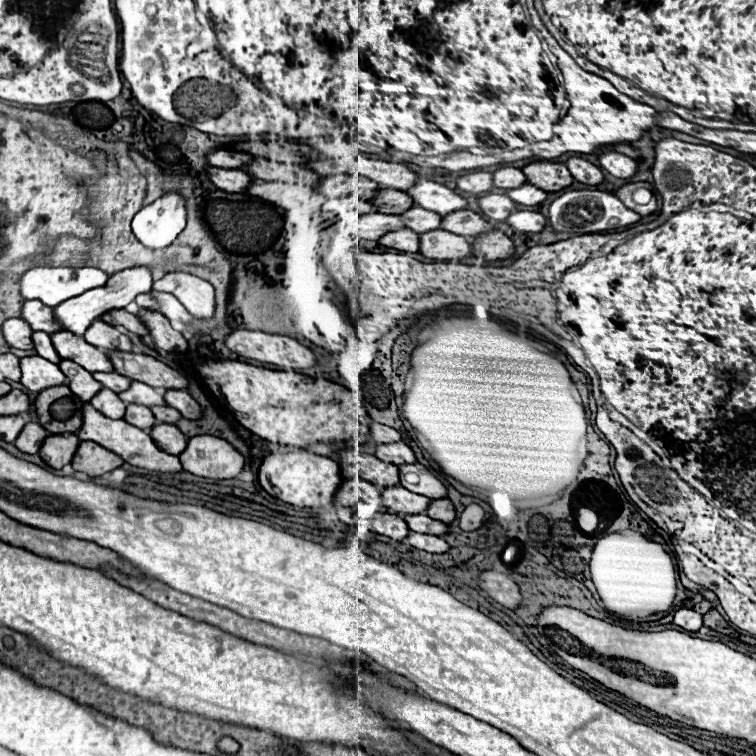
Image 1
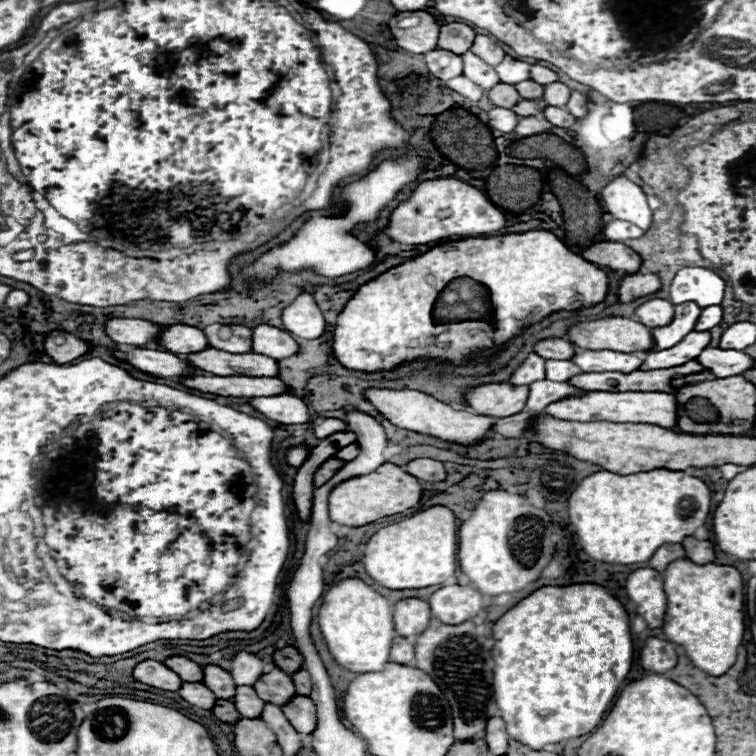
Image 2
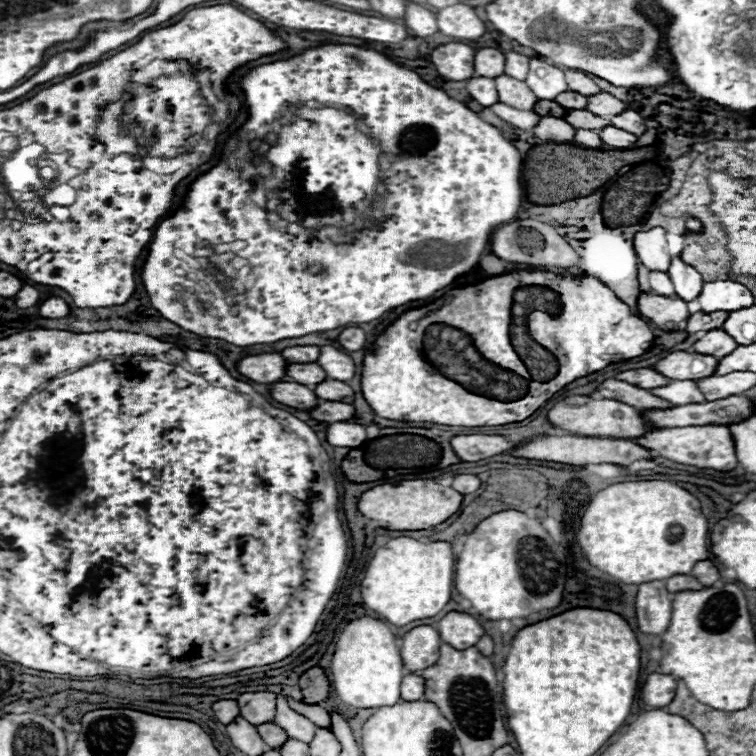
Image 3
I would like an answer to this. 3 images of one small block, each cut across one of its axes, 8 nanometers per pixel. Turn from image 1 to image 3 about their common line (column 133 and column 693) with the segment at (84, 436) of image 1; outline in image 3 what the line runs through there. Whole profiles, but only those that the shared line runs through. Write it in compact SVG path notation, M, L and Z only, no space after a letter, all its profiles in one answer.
M704 424L704 426L682 426L682 428L654 428L648 430L644 436L636 438L638 444L646 446L648 450L654 450L656 456L688 464L688 466L698 466L698 468L714 468L714 470L732 470L736 468L736 452L734 452L734 442L726 426L720 424Z

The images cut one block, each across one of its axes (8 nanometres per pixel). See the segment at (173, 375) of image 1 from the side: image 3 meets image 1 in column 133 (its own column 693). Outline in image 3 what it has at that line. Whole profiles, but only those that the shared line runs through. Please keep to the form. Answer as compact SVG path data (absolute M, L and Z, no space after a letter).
M684 350L670 352L656 364L656 370L670 380L698 380L714 374L716 358L708 354L690 354Z

